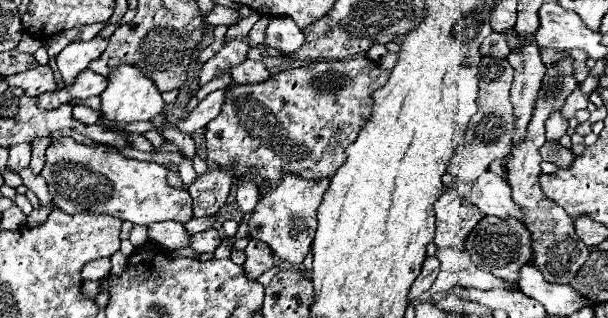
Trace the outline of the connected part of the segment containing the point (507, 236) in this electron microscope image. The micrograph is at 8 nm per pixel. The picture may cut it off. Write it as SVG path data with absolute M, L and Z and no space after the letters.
M484 216L466 238L466 252L480 270L506 280L512 286L518 286L520 268L530 260L530 236L526 236L526 228L522 228L522 222L512 216Z

